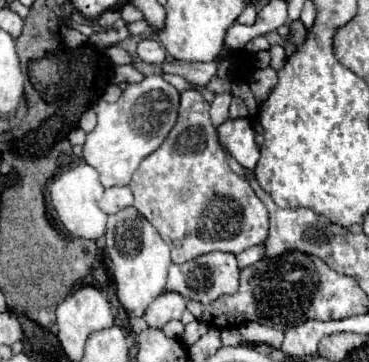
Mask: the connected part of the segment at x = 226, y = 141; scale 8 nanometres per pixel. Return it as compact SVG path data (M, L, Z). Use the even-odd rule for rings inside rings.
M249 118L225 120L217 130L221 146L245 168L255 168L259 150L255 144L255 132Z

